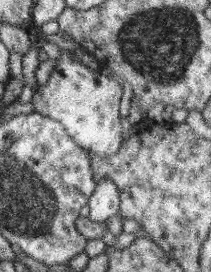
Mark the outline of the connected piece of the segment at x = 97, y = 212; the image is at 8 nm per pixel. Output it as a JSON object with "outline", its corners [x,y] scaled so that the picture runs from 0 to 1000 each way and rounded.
{"outline":[[[488,647],[455,669],[450,710],[417,732],[427,794],[441,820],[488,820],[536,790],[569,783],[569,702],[559,680],[517,647]]]}

